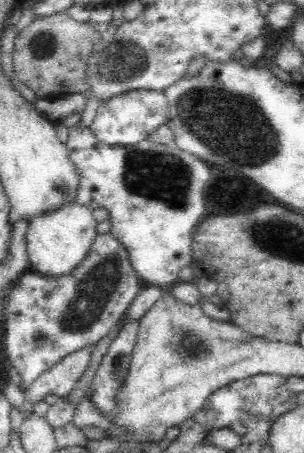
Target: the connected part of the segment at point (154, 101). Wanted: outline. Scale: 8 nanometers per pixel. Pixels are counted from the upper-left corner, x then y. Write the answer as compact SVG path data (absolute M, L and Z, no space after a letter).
M135 90L122 93L109 100L100 102L98 111L90 126L93 135L107 145L136 145L148 136L159 125L165 124L169 112L169 103L164 91Z

